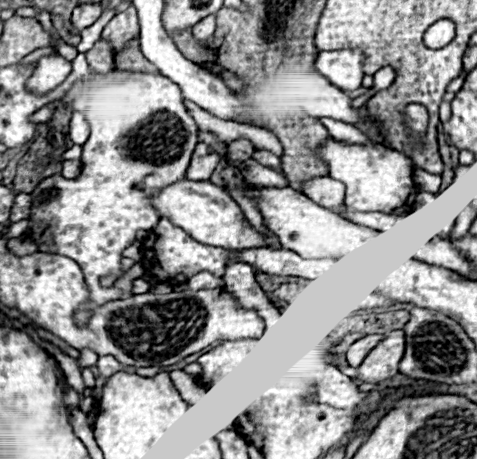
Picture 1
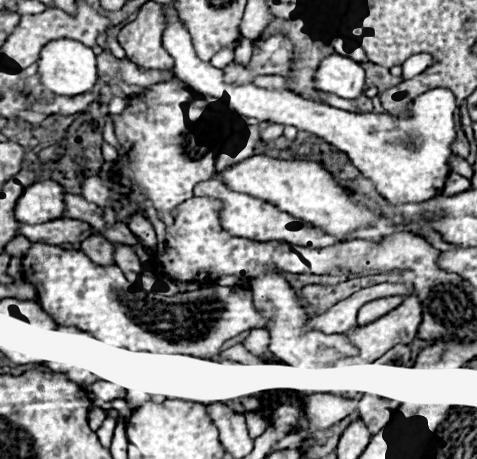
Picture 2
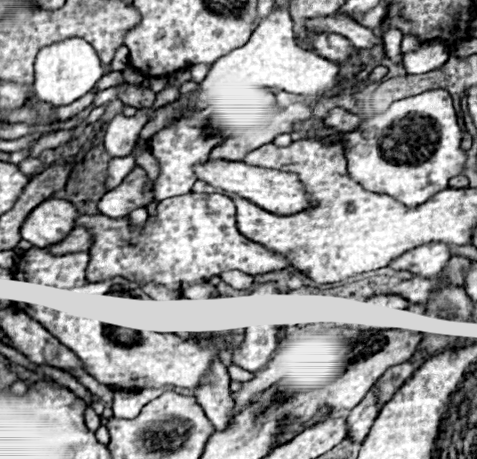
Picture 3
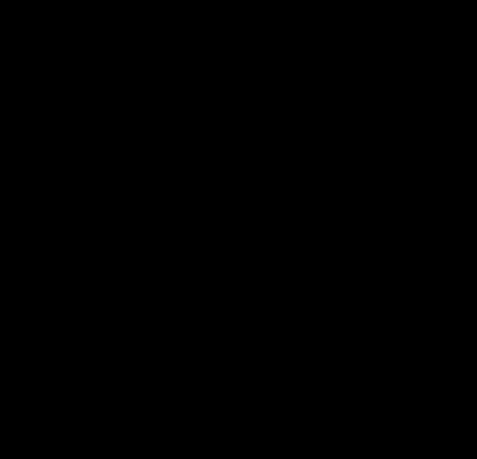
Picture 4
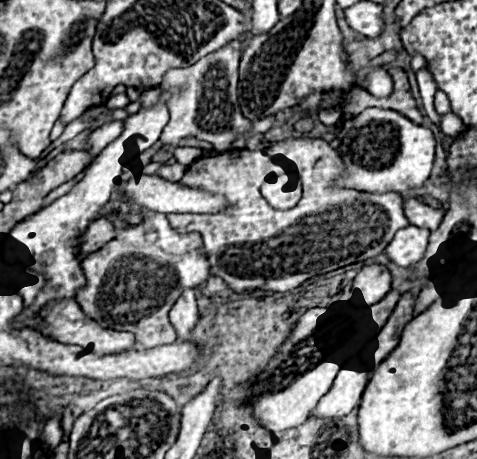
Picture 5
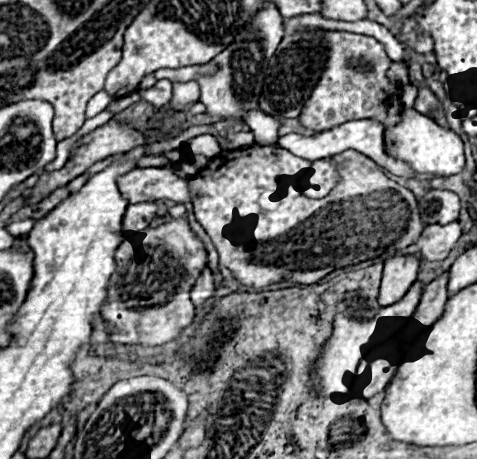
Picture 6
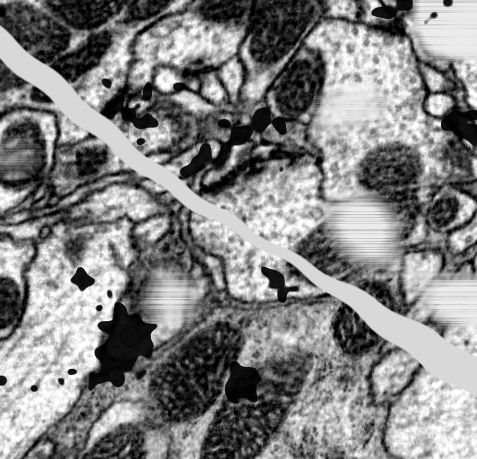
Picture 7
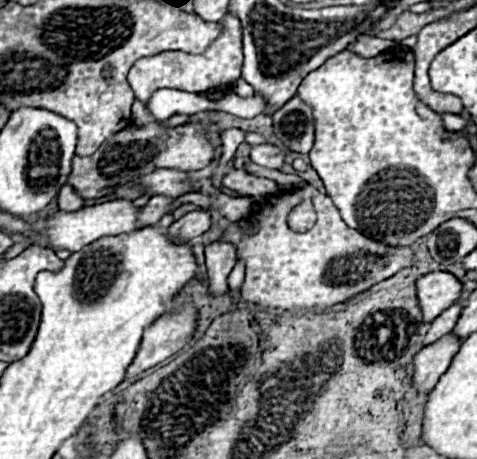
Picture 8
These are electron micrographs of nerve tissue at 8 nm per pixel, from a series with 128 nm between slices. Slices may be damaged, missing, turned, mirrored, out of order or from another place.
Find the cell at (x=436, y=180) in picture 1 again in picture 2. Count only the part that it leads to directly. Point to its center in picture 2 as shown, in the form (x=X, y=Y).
(x=458, y=164)

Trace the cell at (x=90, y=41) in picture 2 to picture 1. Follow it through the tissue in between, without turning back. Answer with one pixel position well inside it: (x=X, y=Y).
(x=22, y=35)

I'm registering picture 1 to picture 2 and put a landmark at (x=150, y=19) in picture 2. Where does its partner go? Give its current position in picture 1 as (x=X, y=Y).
(x=130, y=21)

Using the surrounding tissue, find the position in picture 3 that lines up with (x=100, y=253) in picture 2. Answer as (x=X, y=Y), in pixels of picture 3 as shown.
(x=98, y=259)

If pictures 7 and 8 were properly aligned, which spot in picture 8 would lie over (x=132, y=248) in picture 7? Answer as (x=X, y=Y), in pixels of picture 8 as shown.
(x=151, y=260)

